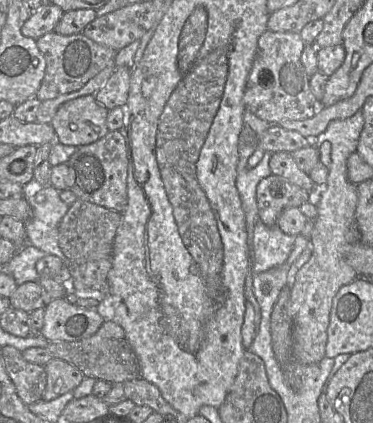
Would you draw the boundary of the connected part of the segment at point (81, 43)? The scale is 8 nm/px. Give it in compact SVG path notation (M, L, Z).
M53 31L36 39L36 44L46 60L45 75L36 93L40 101L77 91L108 65L114 64L116 51L89 39L83 33L62 35Z

